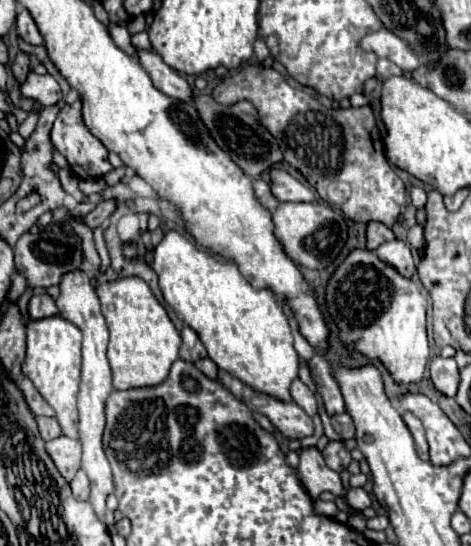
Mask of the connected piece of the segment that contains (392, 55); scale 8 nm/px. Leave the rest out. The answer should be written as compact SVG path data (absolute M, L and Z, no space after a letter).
M387 28L367 34L361 40L361 46L363 50L375 52L379 58L389 58L391 62L395 62L405 72L405 78L411 78L411 72L421 64L415 52L411 52L411 46Z

